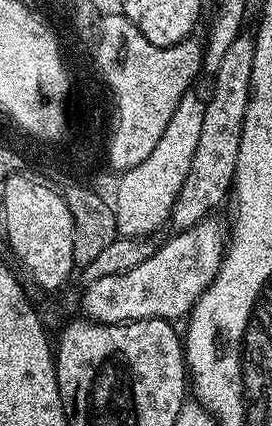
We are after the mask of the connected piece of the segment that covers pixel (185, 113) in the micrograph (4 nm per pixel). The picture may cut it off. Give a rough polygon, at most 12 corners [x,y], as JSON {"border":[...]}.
{"border":[[181,100],[155,150],[120,173],[122,237],[170,223],[204,103]]}

